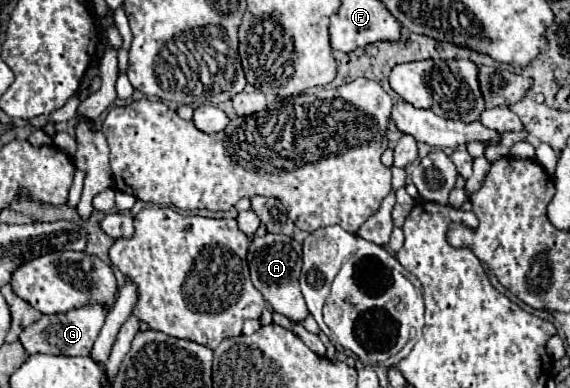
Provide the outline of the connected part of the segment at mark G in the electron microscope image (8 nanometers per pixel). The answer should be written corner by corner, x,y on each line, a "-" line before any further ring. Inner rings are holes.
87,305
81,309
73,309
69,313
59,313
59,315
43,315
39,321
33,325
25,327
19,335
21,345
29,355
35,353
49,353
49,355
89,355
103,321
107,317
107,311
101,305

